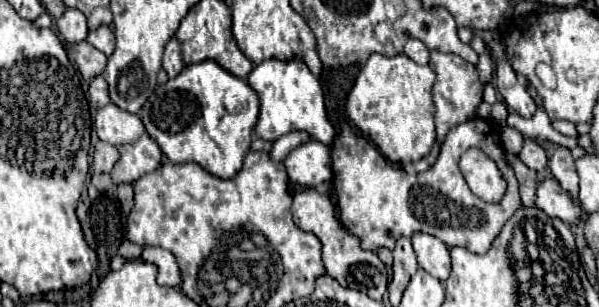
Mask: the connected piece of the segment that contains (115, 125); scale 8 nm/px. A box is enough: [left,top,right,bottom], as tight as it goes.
[94,103,146,147]

